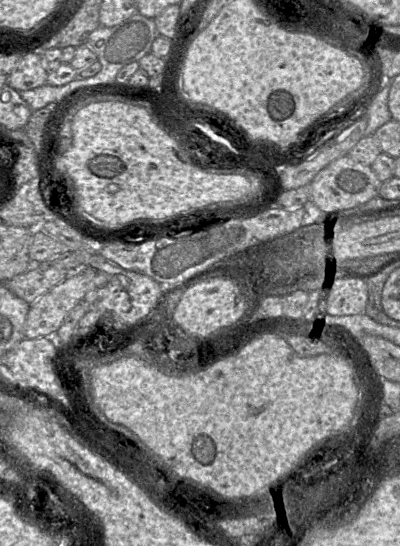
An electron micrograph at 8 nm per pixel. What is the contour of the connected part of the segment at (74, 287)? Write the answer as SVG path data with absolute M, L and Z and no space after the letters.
M79 269L31 303L24 338L55 336L68 313L84 301L92 280L92 269Z

